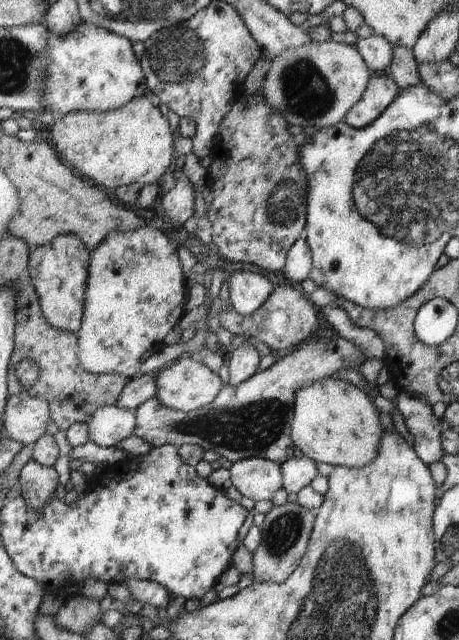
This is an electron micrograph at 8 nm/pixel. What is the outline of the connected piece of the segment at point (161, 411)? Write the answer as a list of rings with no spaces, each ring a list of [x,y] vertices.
[[[341,336],[302,343],[292,352],[281,354],[269,369],[258,371],[239,385],[223,386],[209,405],[195,411],[178,412],[165,407],[156,397],[145,400],[134,409],[136,424],[133,435],[153,447],[195,444],[204,451],[215,451],[231,463],[258,457],[281,465],[293,457],[296,449],[290,436],[296,389],[343,370],[359,371],[366,359],[358,345]]]

